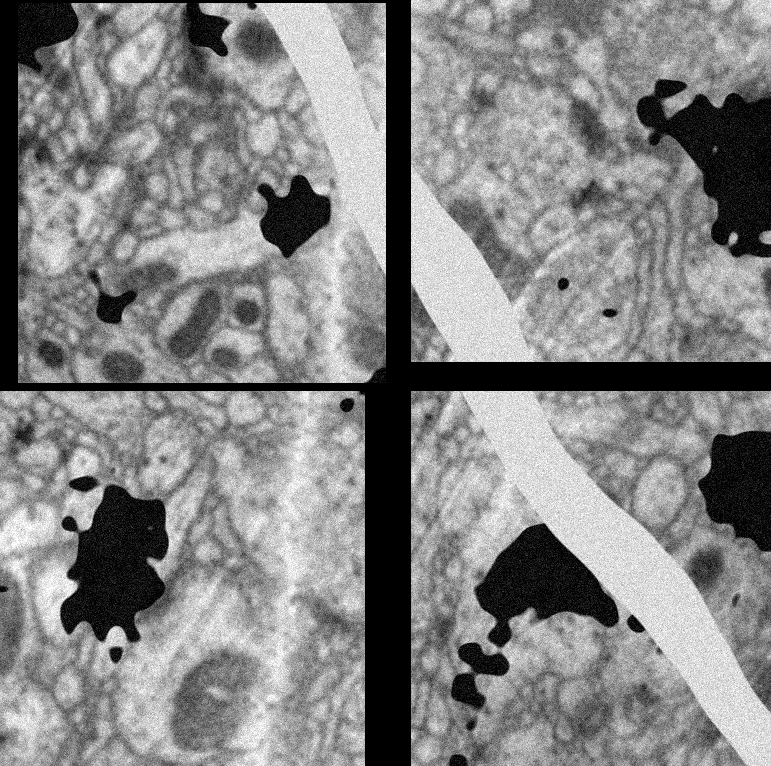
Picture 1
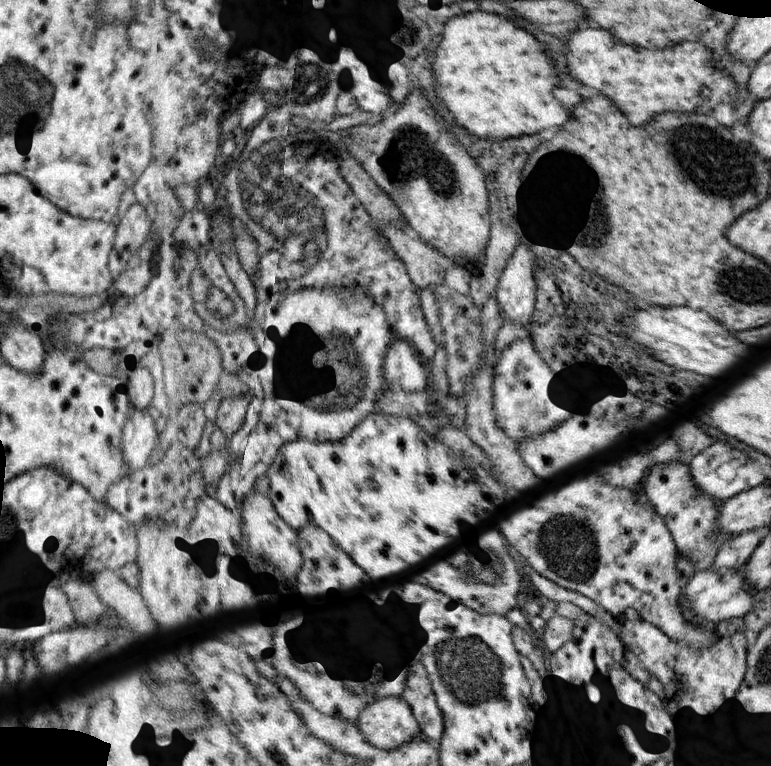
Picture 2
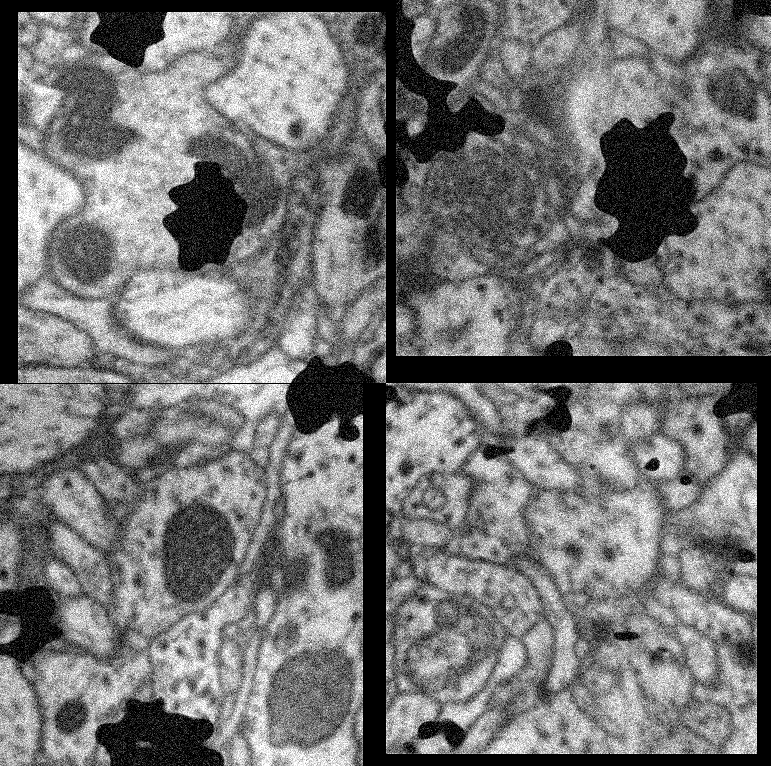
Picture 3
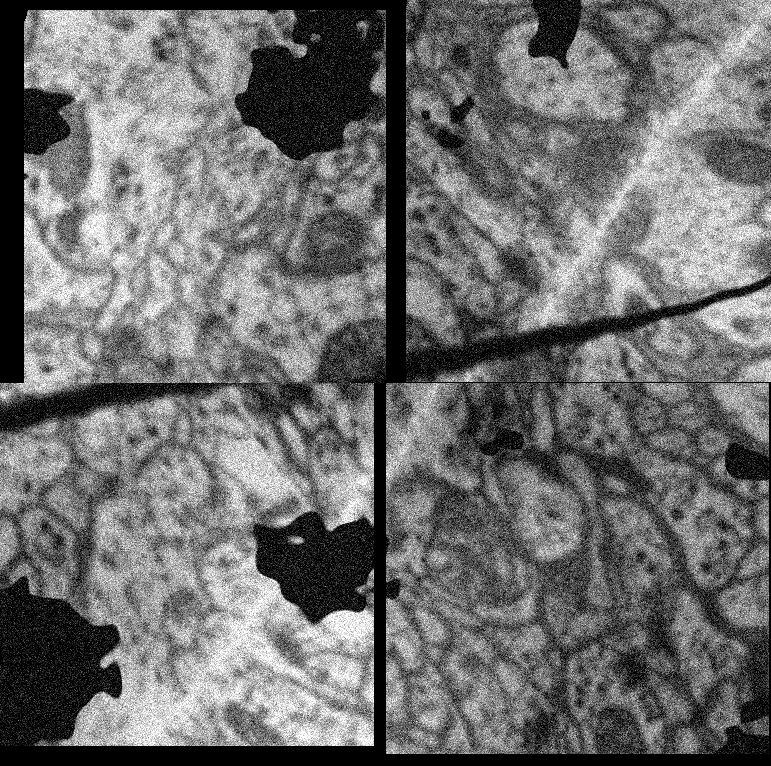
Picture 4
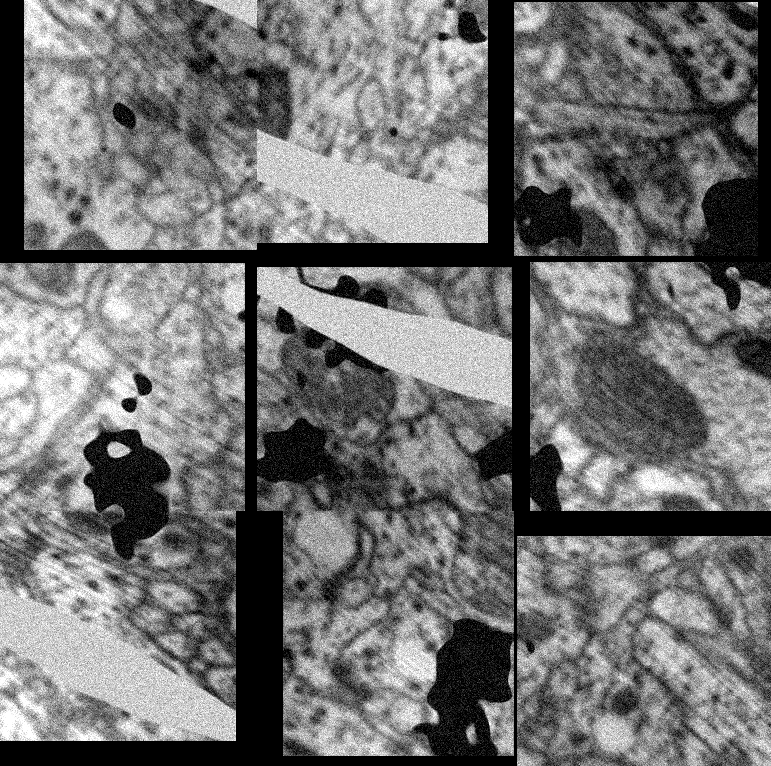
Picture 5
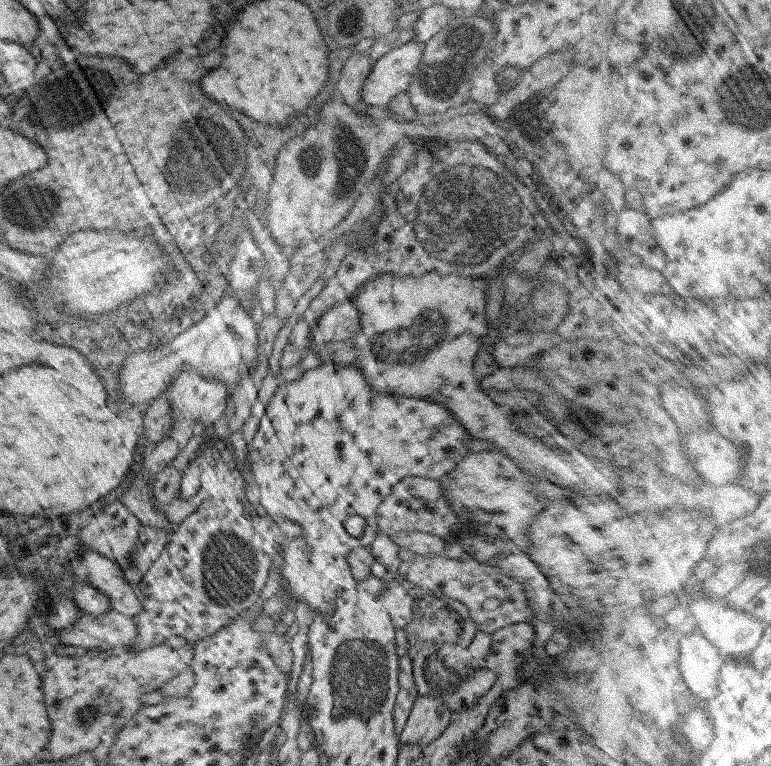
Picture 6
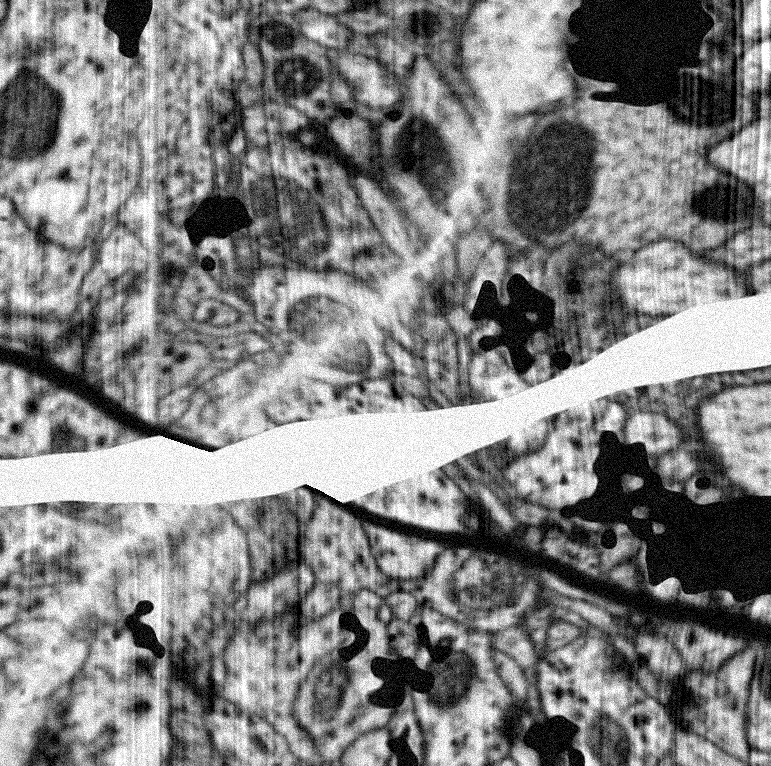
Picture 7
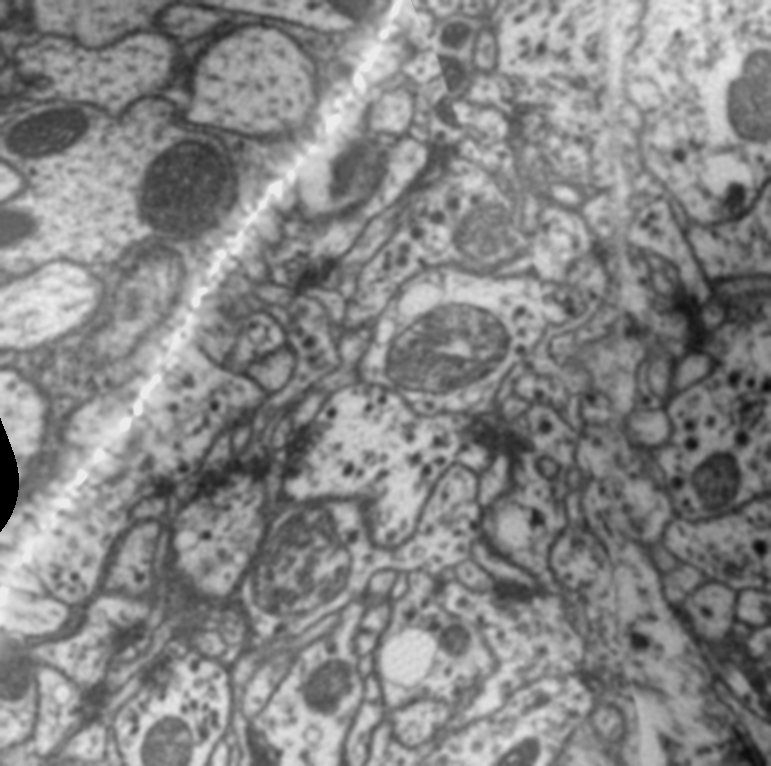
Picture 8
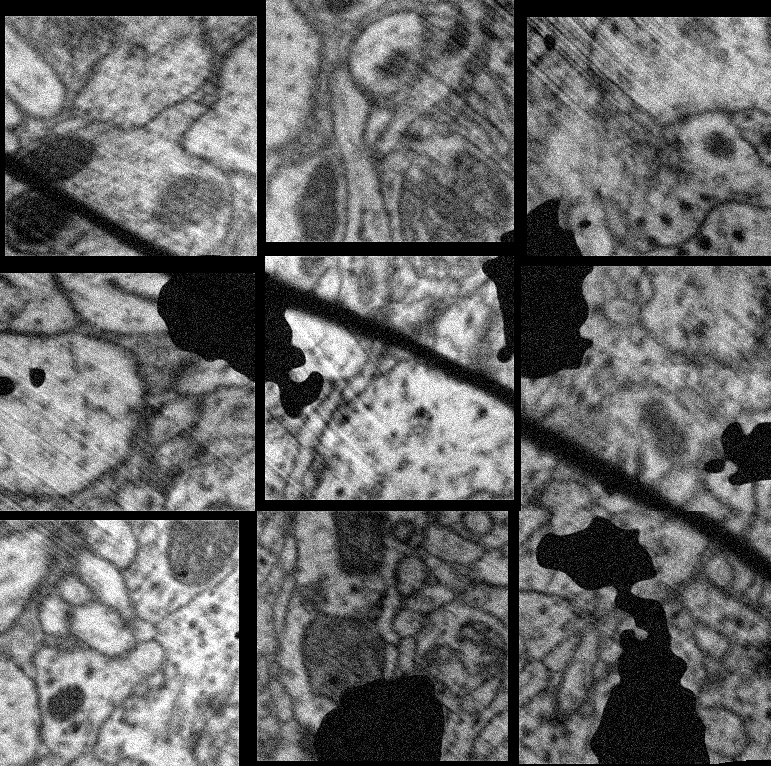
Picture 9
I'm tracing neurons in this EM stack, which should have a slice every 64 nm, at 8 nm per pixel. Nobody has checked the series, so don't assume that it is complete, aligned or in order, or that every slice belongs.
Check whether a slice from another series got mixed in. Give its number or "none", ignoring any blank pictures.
1

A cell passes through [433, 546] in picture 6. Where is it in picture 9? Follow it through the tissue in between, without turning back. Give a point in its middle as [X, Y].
[442, 544]

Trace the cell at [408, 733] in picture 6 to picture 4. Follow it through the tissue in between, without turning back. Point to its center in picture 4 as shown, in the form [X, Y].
[342, 671]

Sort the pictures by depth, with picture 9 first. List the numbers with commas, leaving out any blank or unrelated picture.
9, 3, 6, 2, 7, 8, 4, 5

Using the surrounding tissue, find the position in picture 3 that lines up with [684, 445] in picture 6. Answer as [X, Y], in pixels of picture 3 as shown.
[623, 441]

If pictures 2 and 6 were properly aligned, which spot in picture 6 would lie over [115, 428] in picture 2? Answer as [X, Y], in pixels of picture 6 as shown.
[731, 440]

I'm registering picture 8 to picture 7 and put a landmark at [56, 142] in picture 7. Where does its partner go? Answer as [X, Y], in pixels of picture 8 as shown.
[726, 118]

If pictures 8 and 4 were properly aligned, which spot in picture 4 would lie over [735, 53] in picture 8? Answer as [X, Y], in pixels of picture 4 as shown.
[82, 86]

